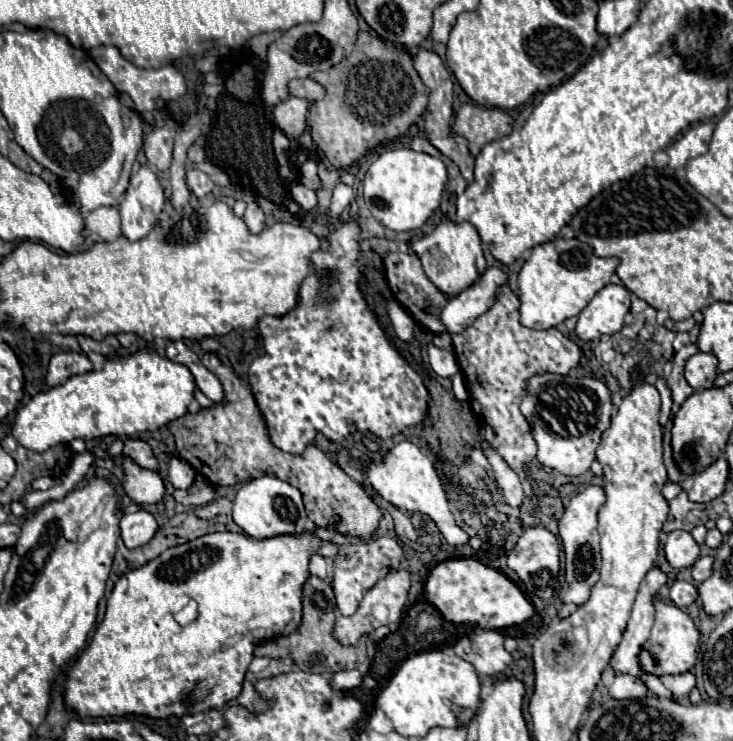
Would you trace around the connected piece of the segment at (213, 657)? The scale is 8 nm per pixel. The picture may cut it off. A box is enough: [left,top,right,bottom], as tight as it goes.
[65,531,329,719]

